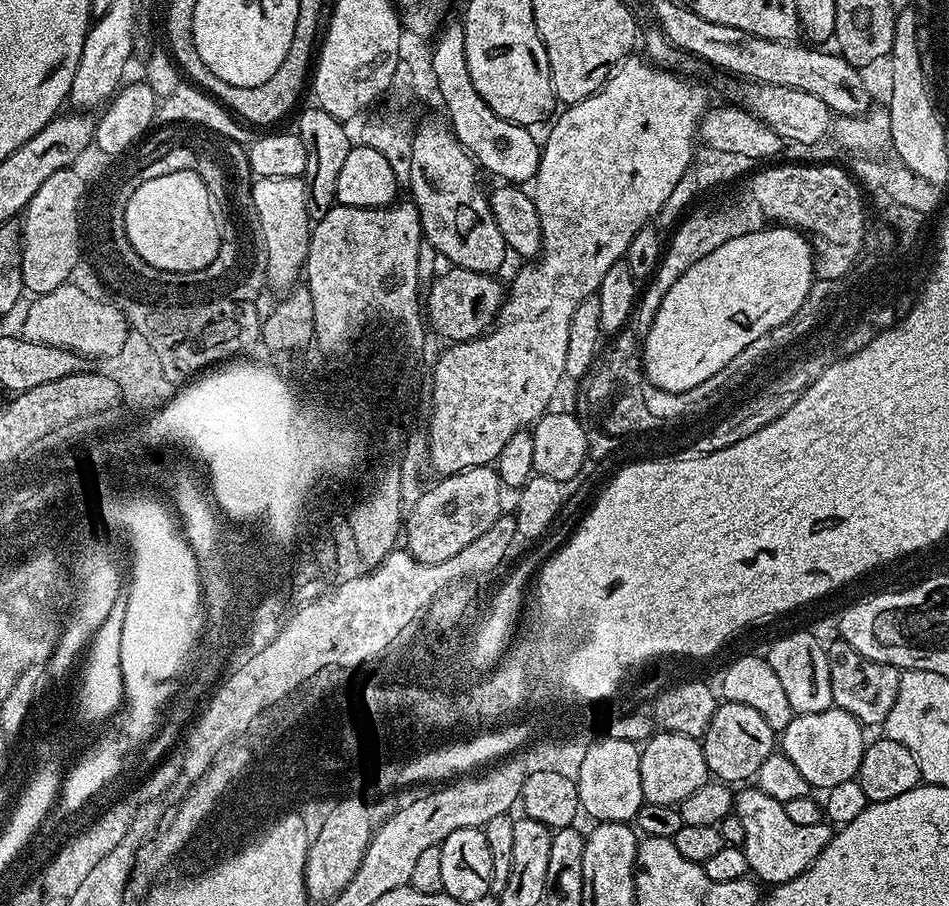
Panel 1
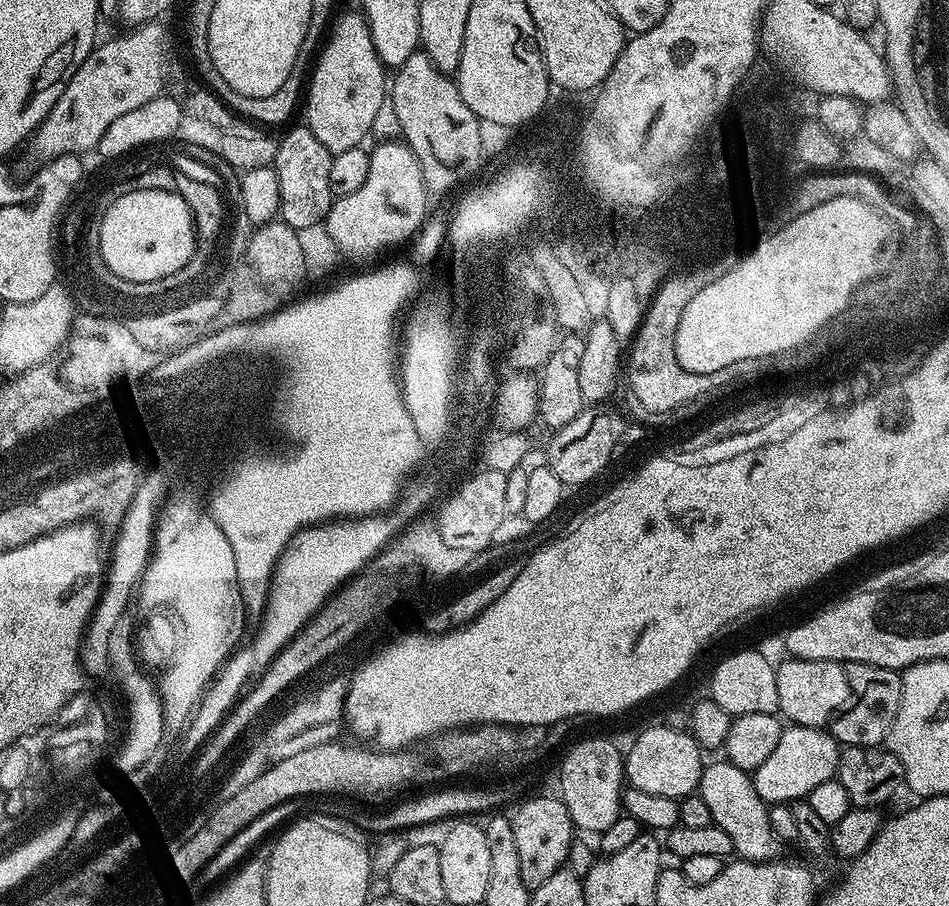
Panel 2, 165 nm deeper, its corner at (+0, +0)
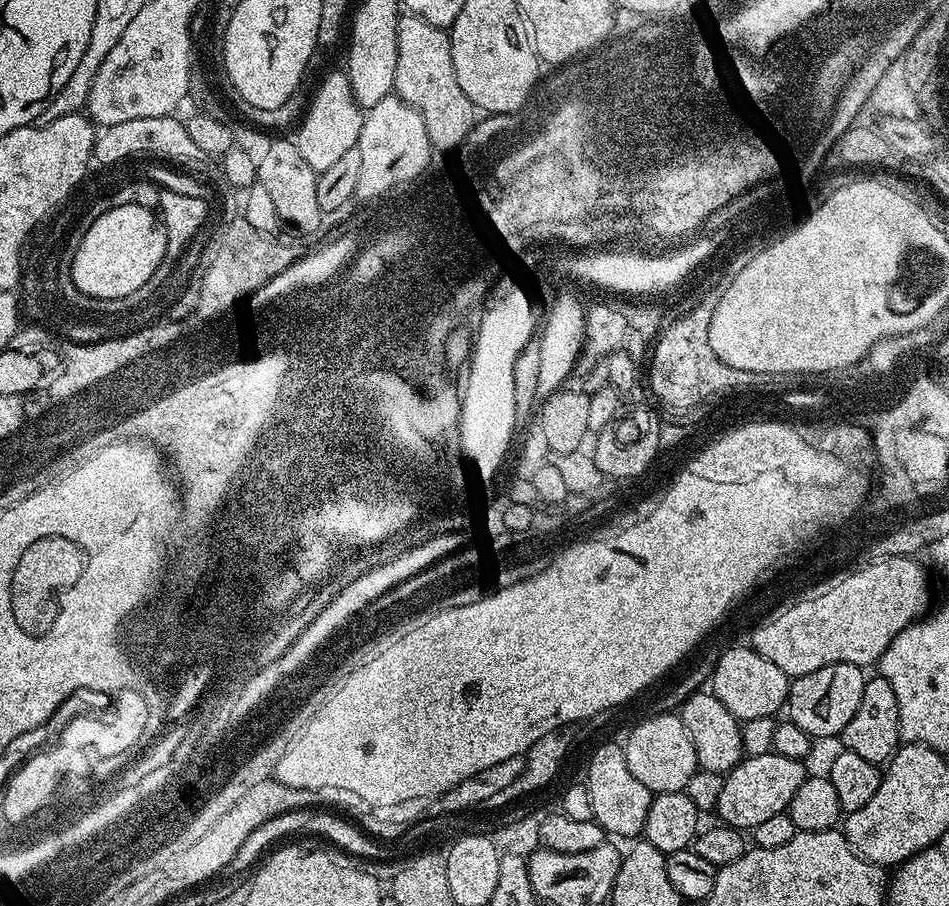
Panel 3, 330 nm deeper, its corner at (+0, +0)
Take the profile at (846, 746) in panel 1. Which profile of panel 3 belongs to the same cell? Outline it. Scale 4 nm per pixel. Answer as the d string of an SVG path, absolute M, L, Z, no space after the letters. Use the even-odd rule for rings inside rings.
M773 751L747 757L723 777L716 799L715 815L720 815L719 819L729 828L751 830L758 826L758 822L766 822L774 818L774 814L787 812L790 798L794 798L798 786L802 786L806 778L804 766L804 760L786 758Z

